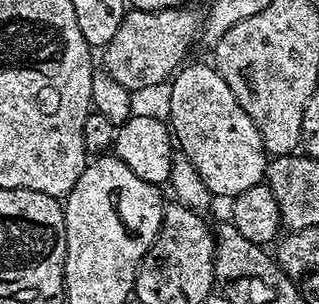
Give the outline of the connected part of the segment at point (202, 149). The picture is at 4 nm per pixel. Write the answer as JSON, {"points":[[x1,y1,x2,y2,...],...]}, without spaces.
{"points":[[191,64,182,67,168,85,170,88,167,123,180,151,191,162,191,166,195,166,195,170,199,170,199,178,203,178,203,182,214,197,232,198,238,196,243,190,251,190,251,186,265,180,267,153,263,146,263,138,259,134,255,122,251,122,251,118,243,110,243,106,239,106,235,94,231,94,231,86,227,86,227,82,223,82,216,67,209,65,208,68,205,64]]}

